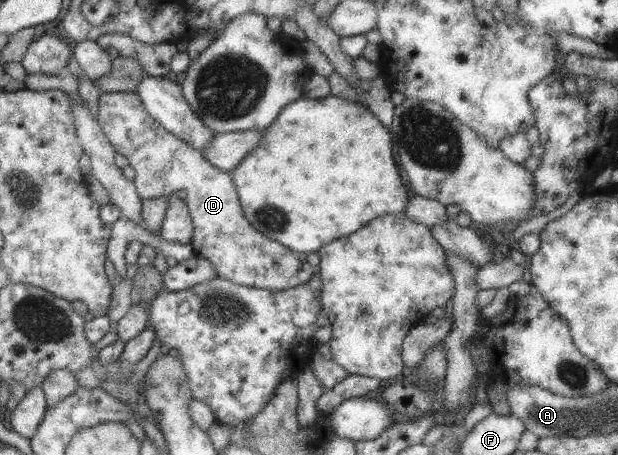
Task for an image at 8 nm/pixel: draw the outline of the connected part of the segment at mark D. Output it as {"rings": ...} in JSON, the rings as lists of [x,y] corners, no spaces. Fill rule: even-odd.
{"rings":[[[133,91],[101,93],[96,107],[95,120],[102,133],[135,171],[132,182],[140,199],[168,196],[179,189],[186,192],[184,202],[193,225],[193,255],[207,259],[220,279],[268,290],[286,290],[310,280],[315,270],[307,262],[297,260],[295,253],[248,223],[227,172],[210,165],[200,151],[156,123]]]}

